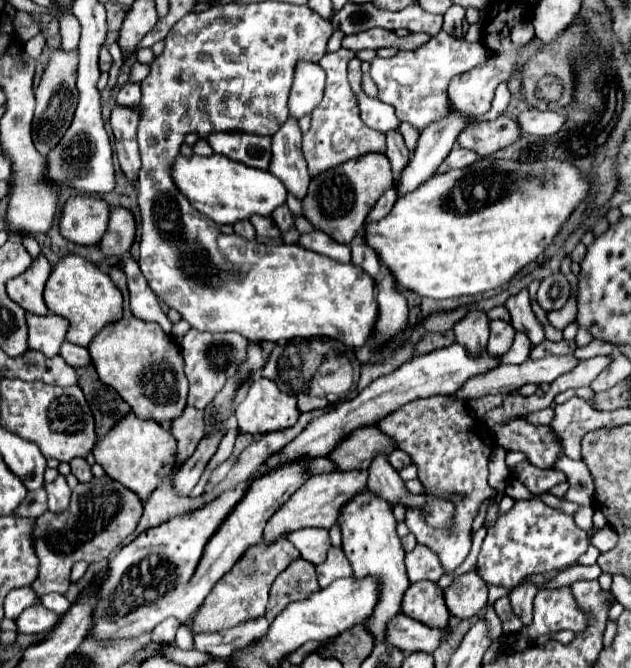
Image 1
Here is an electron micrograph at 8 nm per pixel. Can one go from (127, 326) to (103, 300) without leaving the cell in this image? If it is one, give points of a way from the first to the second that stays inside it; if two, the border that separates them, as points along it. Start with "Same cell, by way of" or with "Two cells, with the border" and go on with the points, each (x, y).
Two cells, with the border (87, 347), (92, 342), (92, 339), (107, 324), (115, 323), (117, 320), (120, 320), (122, 318), (123, 310), (126, 306)

